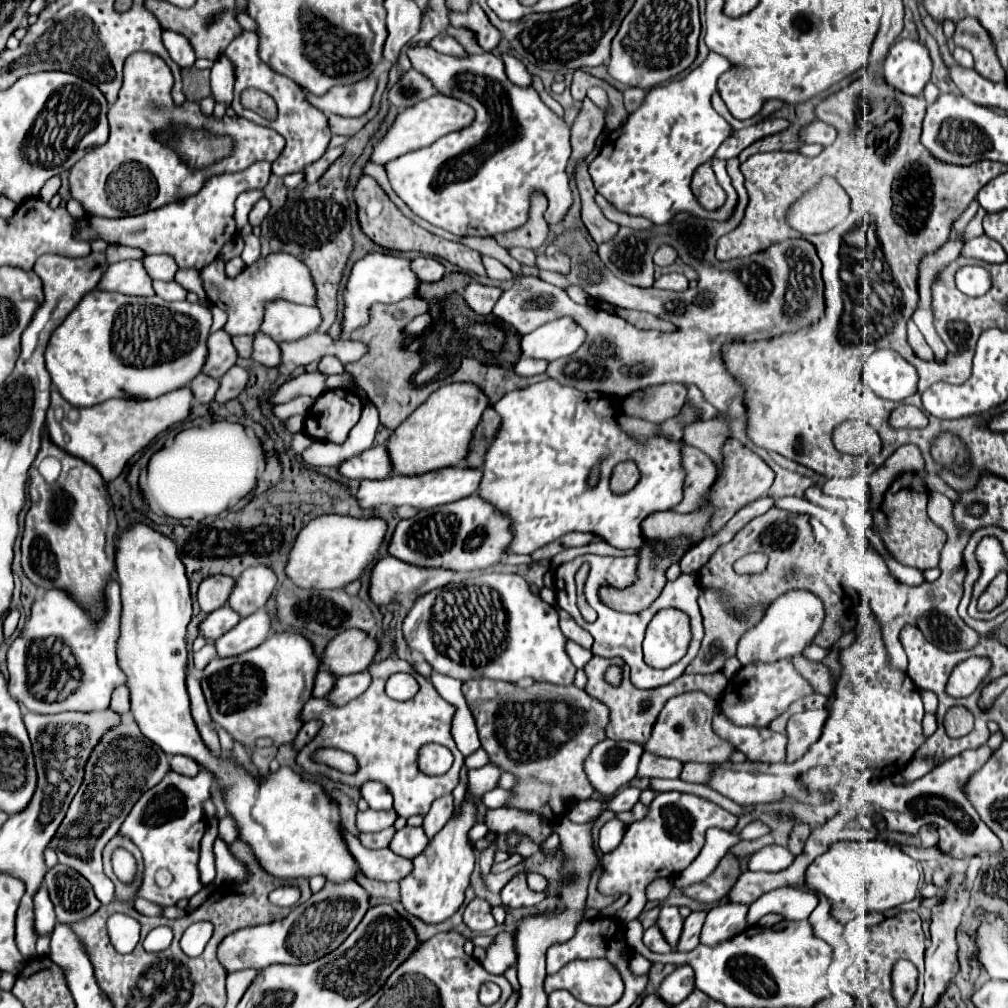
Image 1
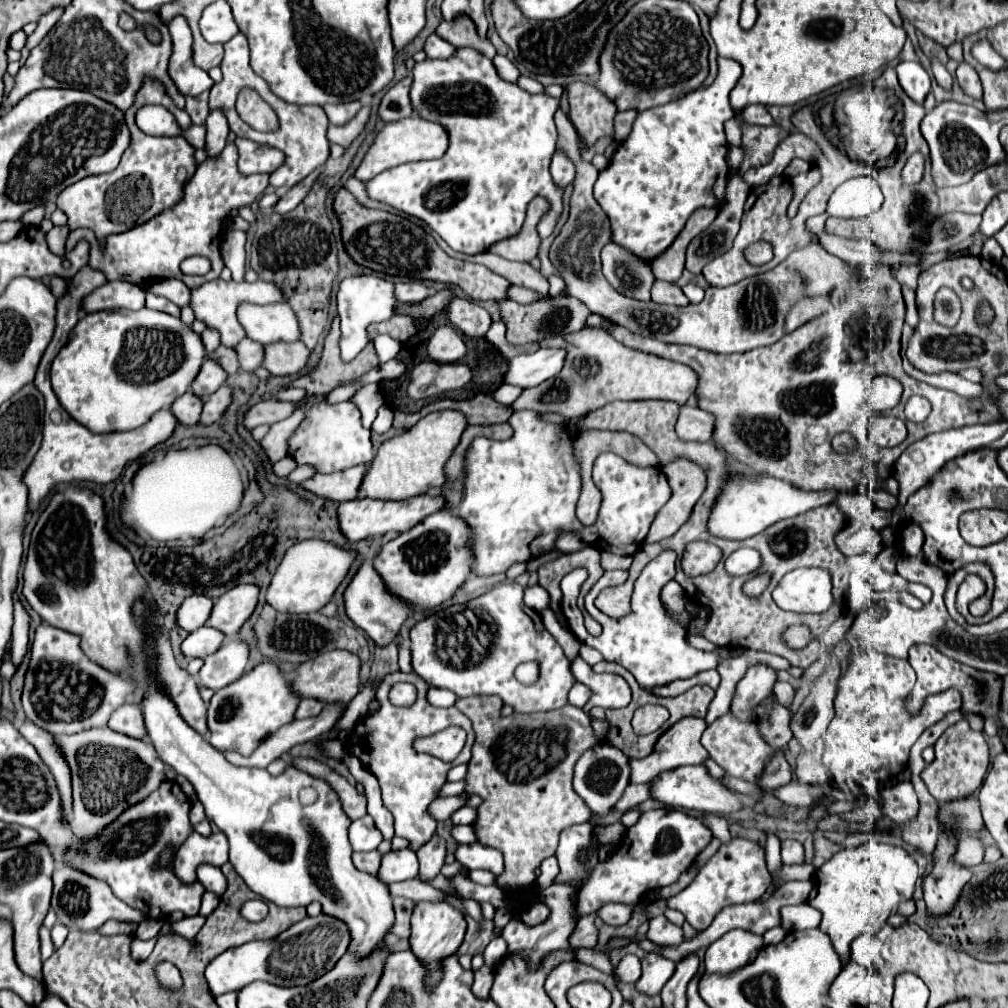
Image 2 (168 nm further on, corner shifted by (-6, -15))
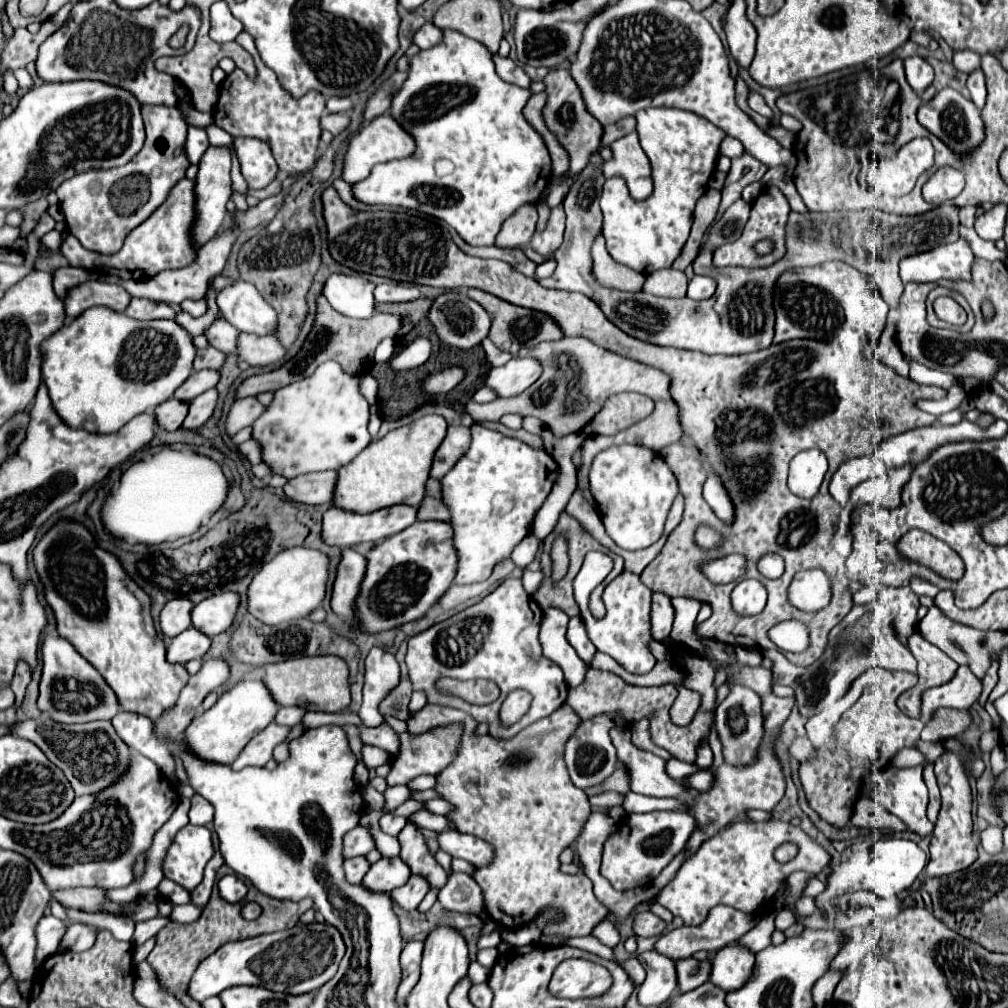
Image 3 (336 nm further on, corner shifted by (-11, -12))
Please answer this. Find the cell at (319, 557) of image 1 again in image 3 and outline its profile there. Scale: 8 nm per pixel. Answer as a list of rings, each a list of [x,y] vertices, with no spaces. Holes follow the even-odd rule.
[[[291,547],[271,559],[249,585],[249,613],[267,625],[279,625],[289,619],[307,617],[323,599],[329,579],[329,557],[317,549]]]

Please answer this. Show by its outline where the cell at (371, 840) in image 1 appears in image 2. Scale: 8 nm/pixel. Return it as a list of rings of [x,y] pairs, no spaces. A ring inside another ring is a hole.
[[[372,850],[372,852],[354,852],[352,854],[354,866],[360,872],[366,872],[366,874],[376,874],[380,860],[382,860],[382,856],[376,850]]]

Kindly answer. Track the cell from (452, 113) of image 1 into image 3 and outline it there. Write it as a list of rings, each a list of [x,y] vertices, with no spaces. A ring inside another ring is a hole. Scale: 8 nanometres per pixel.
[[[389,113],[373,119],[369,125],[365,125],[349,143],[349,151],[345,155],[345,169],[343,169],[343,179],[347,183],[359,183],[363,181],[371,169],[379,163],[387,163],[393,159],[405,159],[409,157],[409,153],[415,151],[415,139],[411,137],[411,133],[407,133],[399,121],[395,121],[395,117],[391,117]]]

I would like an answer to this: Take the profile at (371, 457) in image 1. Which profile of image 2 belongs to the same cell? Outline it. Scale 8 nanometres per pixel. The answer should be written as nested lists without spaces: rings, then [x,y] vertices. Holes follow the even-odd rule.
[[[354,466],[342,472],[314,474],[312,478],[300,482],[300,486],[320,498],[326,498],[332,502],[344,502],[344,500],[356,498],[358,484],[362,482],[364,474],[366,474],[366,466]]]

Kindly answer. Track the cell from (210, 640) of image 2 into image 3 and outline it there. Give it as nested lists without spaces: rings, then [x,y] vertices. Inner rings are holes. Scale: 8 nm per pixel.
[[[191,627],[177,637],[173,637],[167,645],[167,661],[185,665],[191,659],[201,659],[211,647],[211,639],[205,633],[199,633],[199,629]]]

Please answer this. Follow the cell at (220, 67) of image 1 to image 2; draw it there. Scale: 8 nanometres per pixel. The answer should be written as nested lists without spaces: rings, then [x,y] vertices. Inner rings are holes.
[[[210,112],[208,120],[206,120],[206,144],[204,144],[208,158],[218,158],[222,154],[228,132],[230,132],[230,128],[228,128],[222,112]]]

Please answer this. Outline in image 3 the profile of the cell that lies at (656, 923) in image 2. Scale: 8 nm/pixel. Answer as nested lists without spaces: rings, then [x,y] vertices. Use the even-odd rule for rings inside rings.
[[[641,911],[635,915],[633,931],[639,937],[657,937],[665,931],[665,927],[667,927],[667,923],[651,911]]]

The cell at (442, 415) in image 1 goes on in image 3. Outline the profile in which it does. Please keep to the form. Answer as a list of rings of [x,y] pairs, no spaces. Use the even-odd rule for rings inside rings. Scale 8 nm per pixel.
[[[425,415],[405,427],[389,431],[383,439],[373,441],[349,465],[337,471],[339,479],[333,503],[355,513],[371,513],[397,503],[419,505],[419,501],[423,501],[431,461],[445,435],[447,421],[441,415]]]

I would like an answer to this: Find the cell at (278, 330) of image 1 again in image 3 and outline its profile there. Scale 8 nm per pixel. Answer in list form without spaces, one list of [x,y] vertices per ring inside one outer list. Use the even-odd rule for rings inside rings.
[[[237,281],[217,293],[217,305],[223,319],[243,333],[271,335],[277,329],[277,313],[247,281]]]

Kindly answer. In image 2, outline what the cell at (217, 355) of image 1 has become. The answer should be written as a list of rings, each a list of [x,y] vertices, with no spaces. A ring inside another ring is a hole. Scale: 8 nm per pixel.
[[[206,360],[198,372],[198,376],[194,378],[190,390],[192,394],[196,394],[198,398],[206,400],[210,394],[214,394],[224,382],[226,382],[228,374],[222,372],[222,368],[218,368],[214,364],[214,360]]]

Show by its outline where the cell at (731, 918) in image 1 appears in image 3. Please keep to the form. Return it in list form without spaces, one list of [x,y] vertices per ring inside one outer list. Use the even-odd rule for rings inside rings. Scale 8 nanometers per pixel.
[[[729,943],[725,949],[719,949],[711,963],[711,981],[723,991],[733,991],[745,985],[753,973],[755,955],[739,945]]]

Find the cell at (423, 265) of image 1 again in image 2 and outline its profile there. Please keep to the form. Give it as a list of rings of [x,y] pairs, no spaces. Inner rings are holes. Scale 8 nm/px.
[[[396,280],[394,290],[396,290],[398,302],[418,302],[418,300],[424,300],[430,294],[430,290],[418,280],[410,280],[410,282]]]

